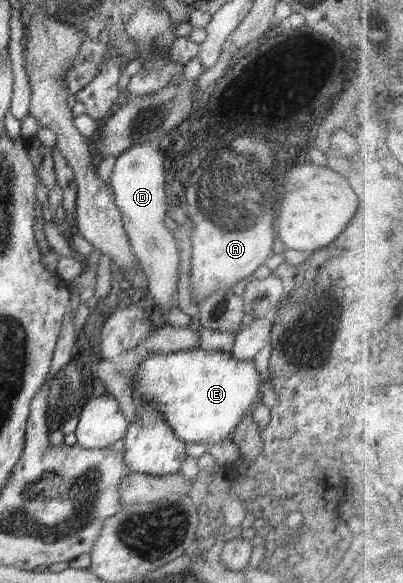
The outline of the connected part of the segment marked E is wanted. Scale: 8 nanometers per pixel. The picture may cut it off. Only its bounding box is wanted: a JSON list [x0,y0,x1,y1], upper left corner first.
[127,348,262,448]

